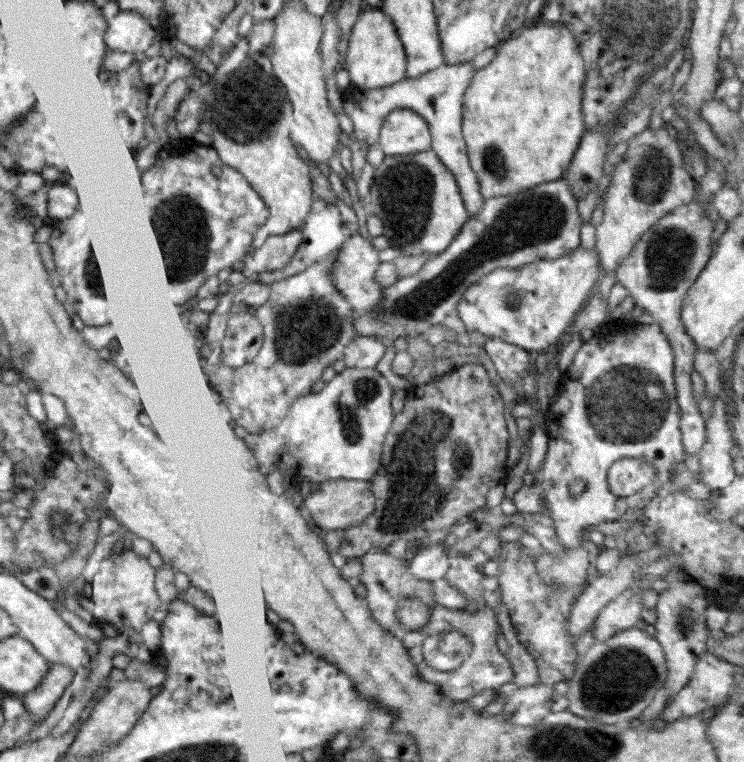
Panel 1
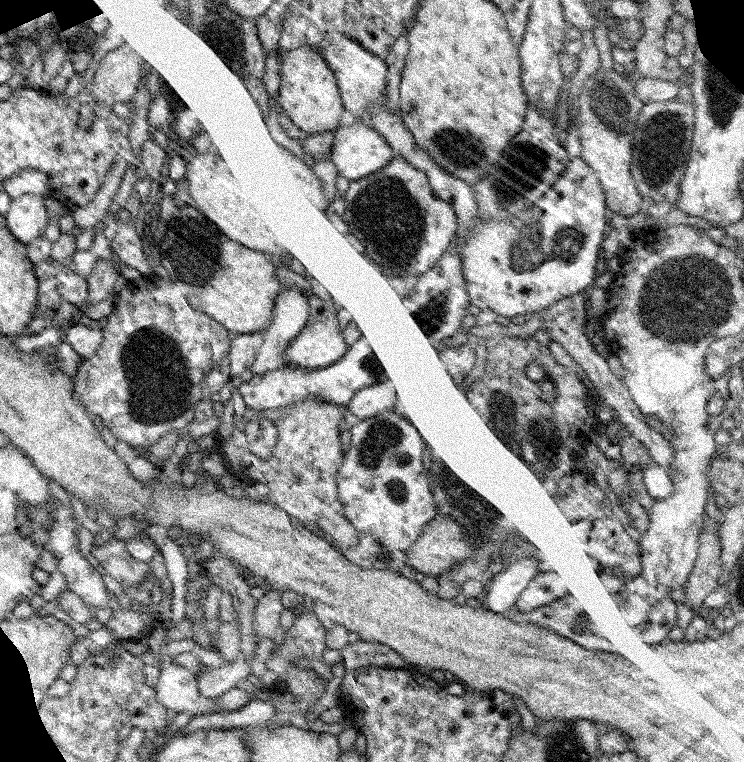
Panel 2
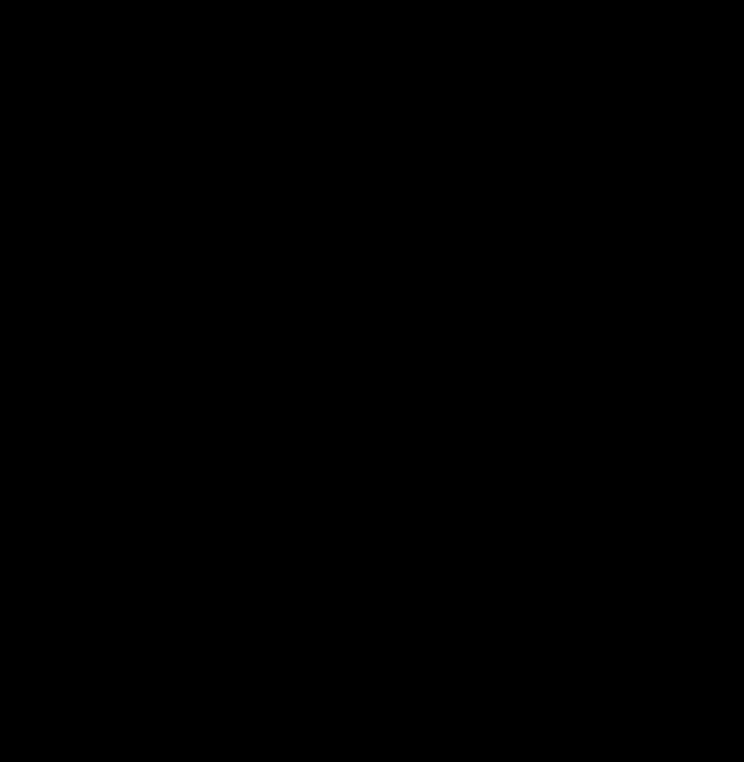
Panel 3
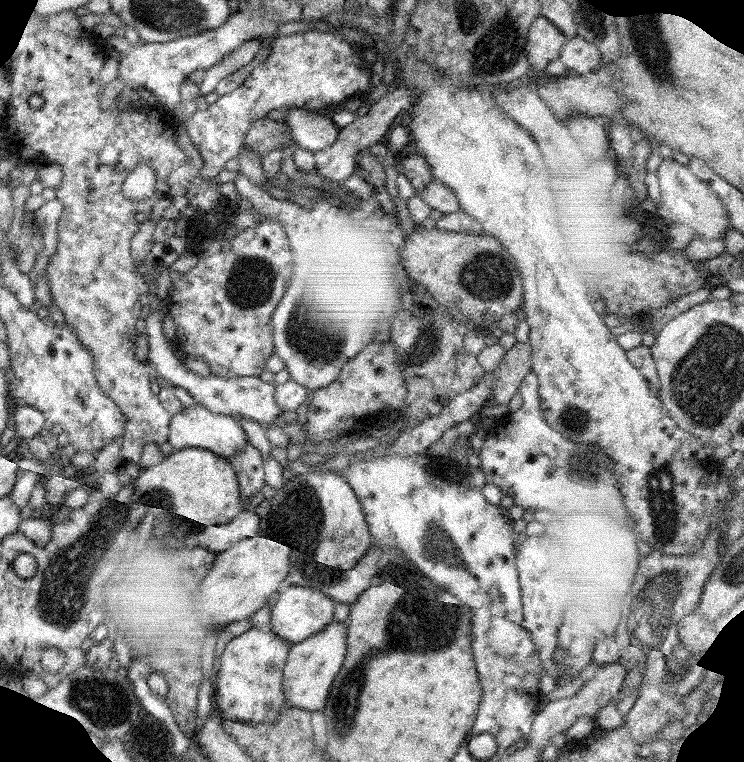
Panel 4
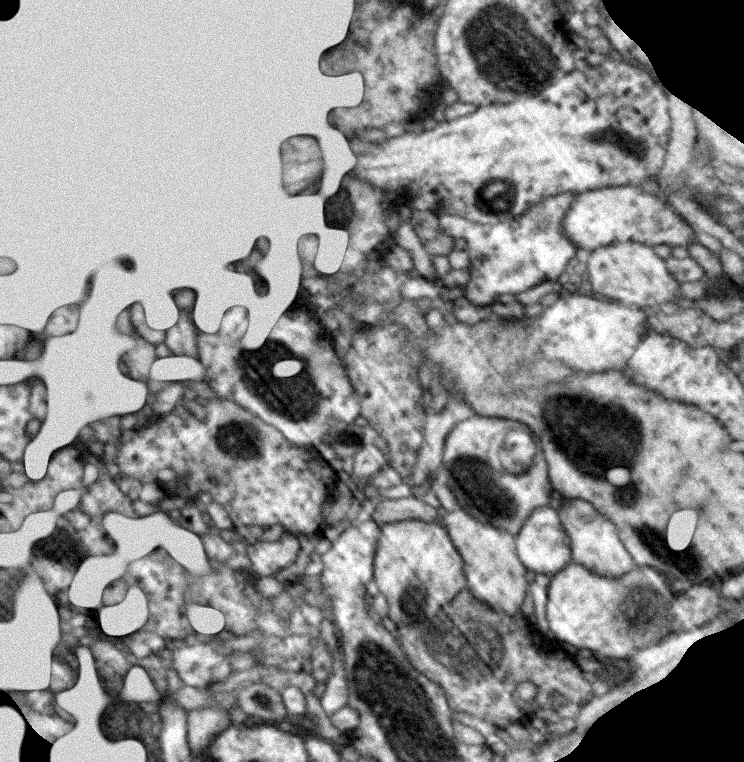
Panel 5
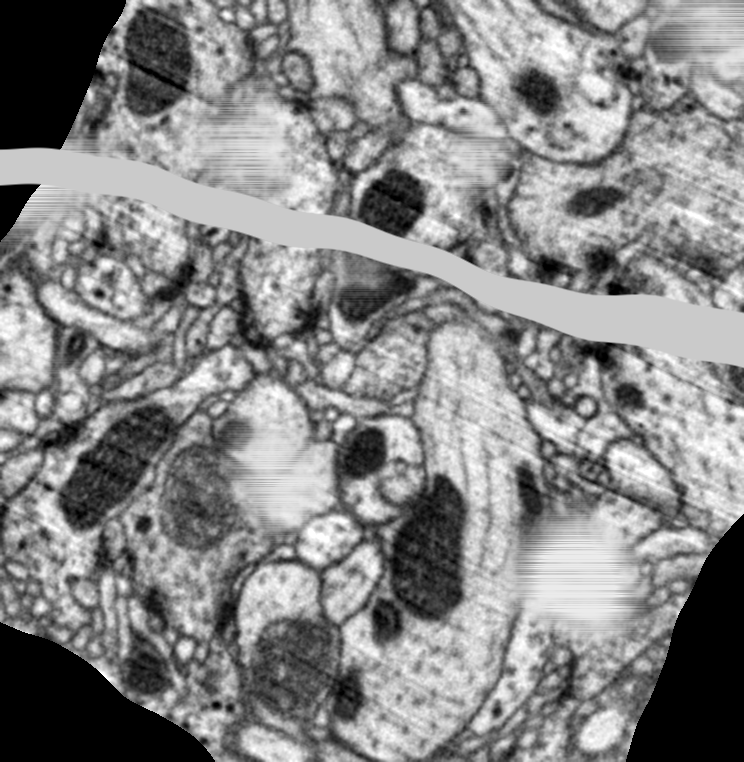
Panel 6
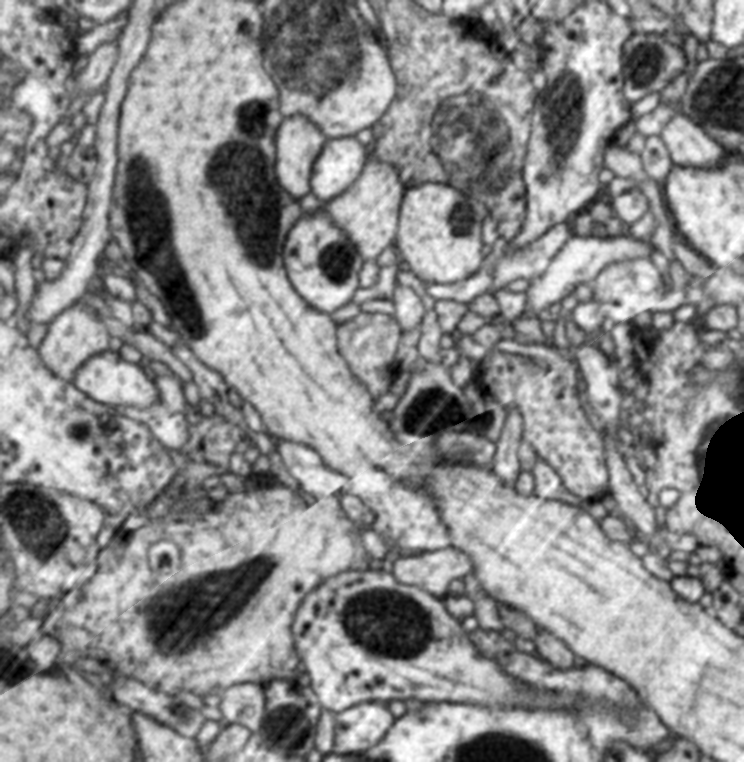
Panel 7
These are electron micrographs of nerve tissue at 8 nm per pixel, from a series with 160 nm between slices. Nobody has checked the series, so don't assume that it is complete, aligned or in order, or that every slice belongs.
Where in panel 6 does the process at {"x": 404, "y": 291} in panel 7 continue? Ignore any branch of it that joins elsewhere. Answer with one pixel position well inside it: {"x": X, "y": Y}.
{"x": 334, "y": 370}

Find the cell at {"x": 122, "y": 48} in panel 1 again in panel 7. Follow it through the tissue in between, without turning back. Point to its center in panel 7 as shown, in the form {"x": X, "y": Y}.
{"x": 690, "y": 146}

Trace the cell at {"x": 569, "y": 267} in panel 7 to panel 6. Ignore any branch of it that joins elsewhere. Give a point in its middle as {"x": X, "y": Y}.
{"x": 64, "y": 306}

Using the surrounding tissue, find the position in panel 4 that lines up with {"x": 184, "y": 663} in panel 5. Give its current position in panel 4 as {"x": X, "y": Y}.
{"x": 22, "y": 308}

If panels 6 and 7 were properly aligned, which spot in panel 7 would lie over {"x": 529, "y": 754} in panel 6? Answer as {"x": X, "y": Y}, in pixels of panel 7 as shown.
{"x": 61, "y": 70}

